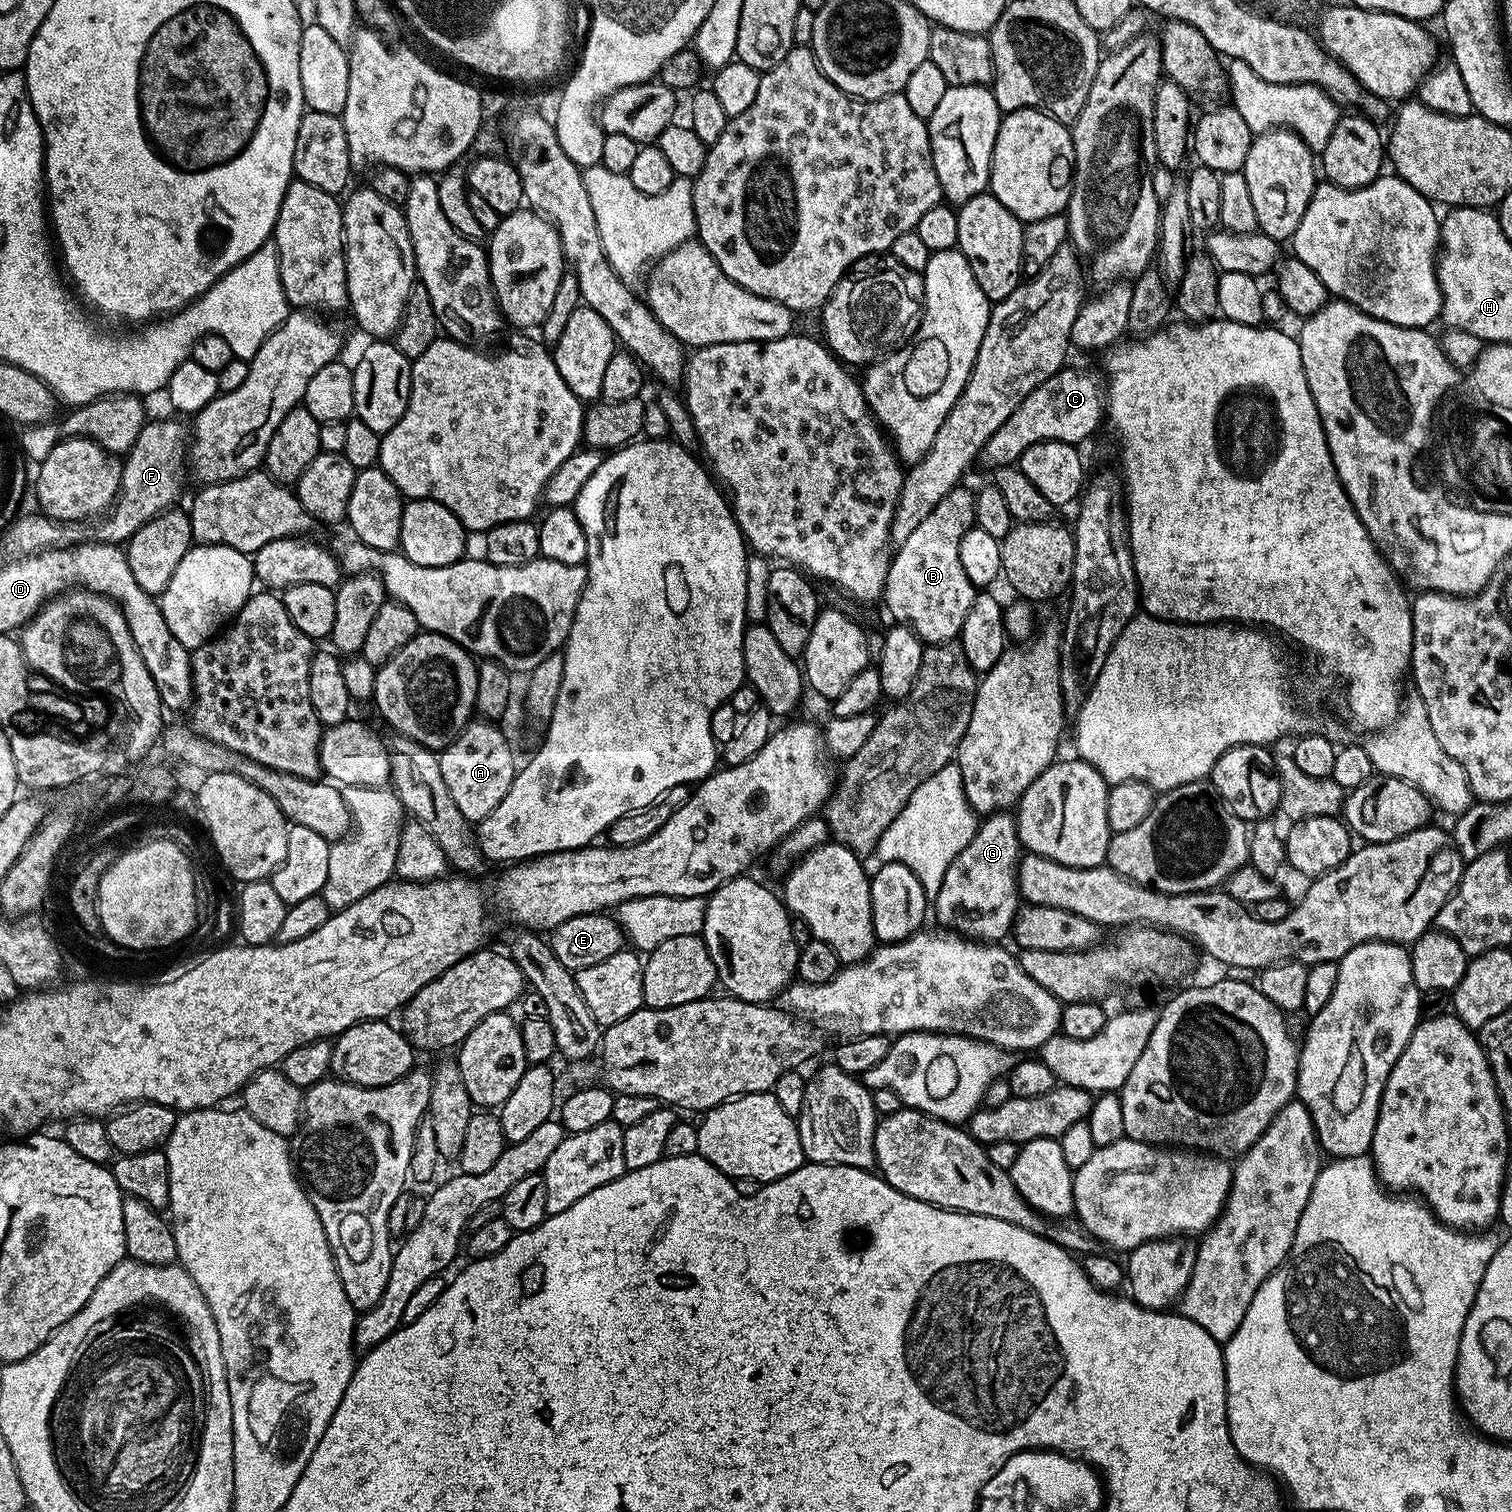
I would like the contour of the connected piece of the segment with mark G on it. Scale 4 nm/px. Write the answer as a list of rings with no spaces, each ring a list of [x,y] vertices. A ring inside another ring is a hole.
[[[1008,810],[985,815],[977,823],[974,838],[970,838],[966,850],[962,850],[962,854],[958,854],[954,862],[950,862],[946,878],[942,878],[942,890],[938,890],[934,897],[934,916],[936,912],[936,920],[940,923],[937,925],[977,942],[1007,941],[1012,924],[1016,921],[1016,914],[1022,907],[1020,886],[1016,883],[1021,855],[1022,845],[1018,838],[1015,815]]]

